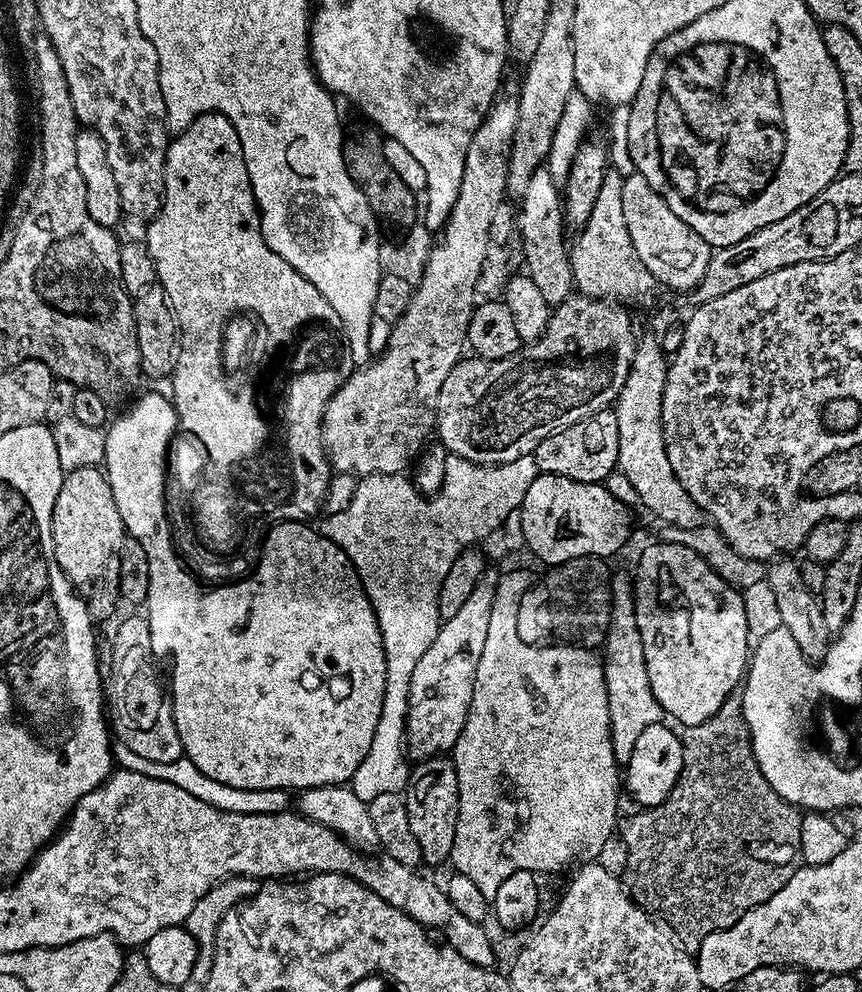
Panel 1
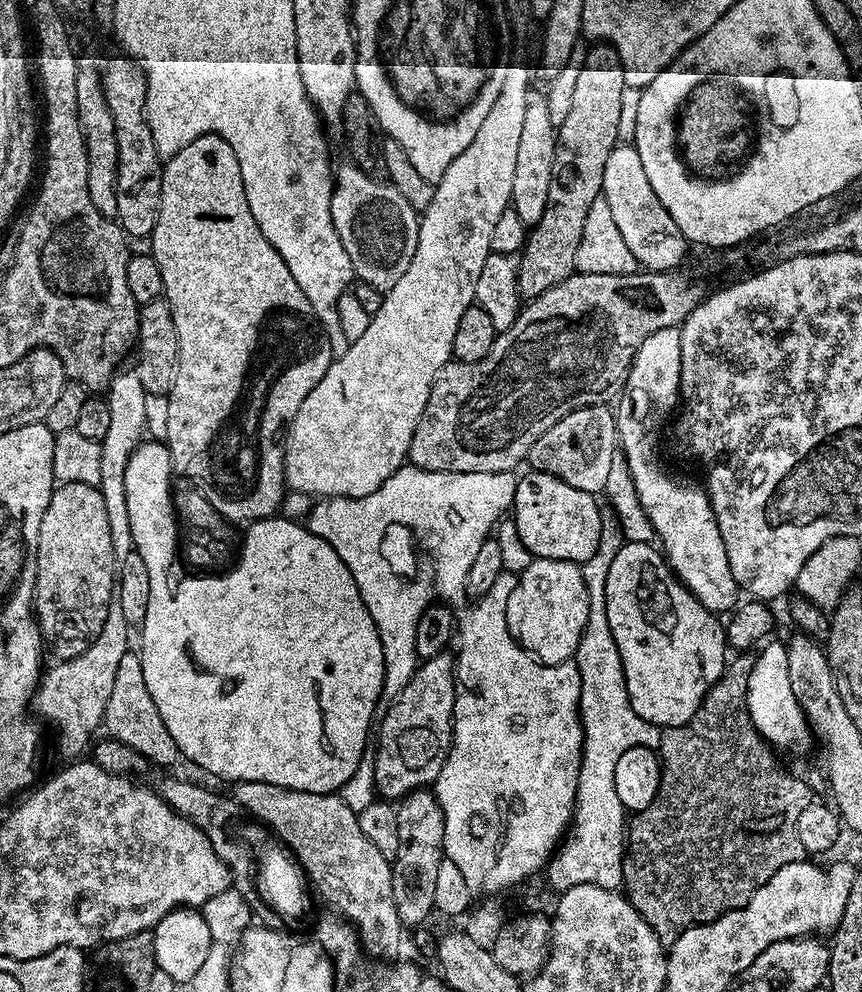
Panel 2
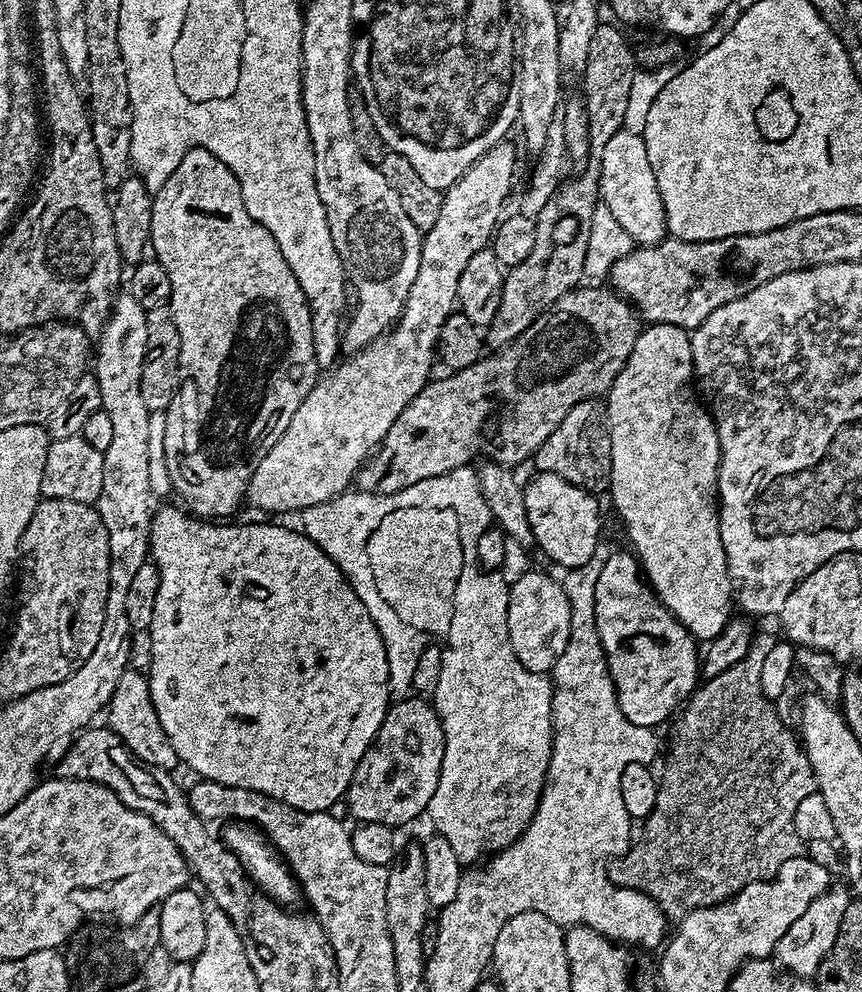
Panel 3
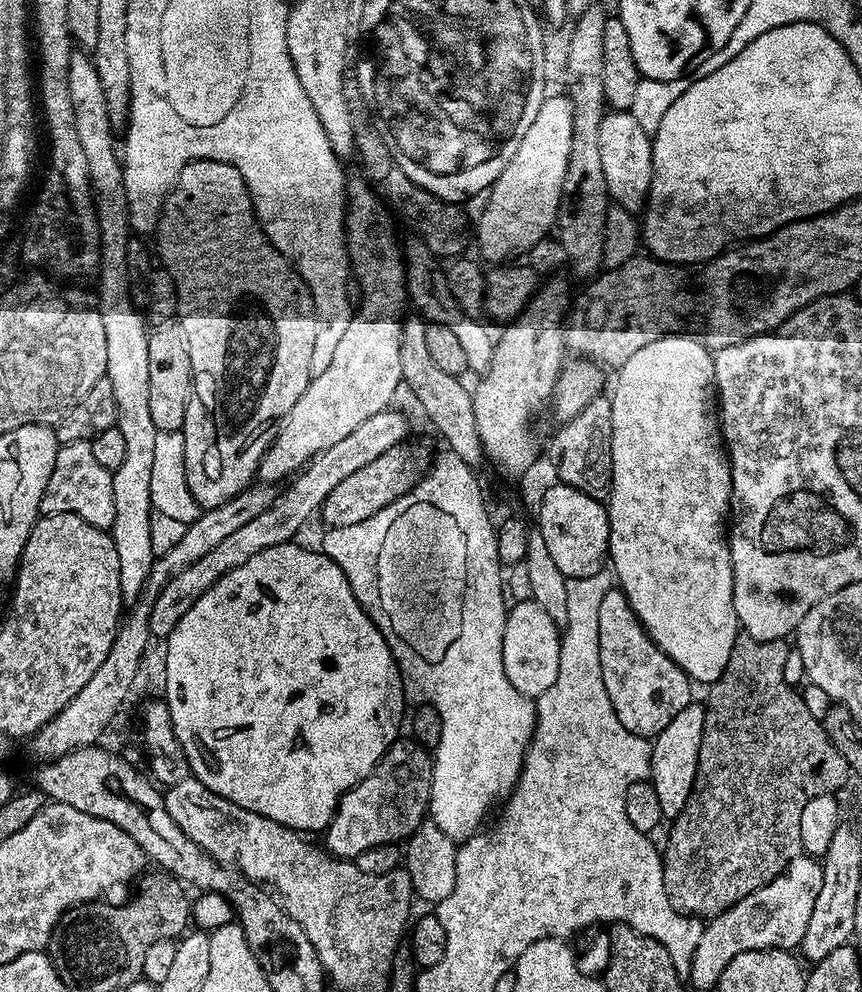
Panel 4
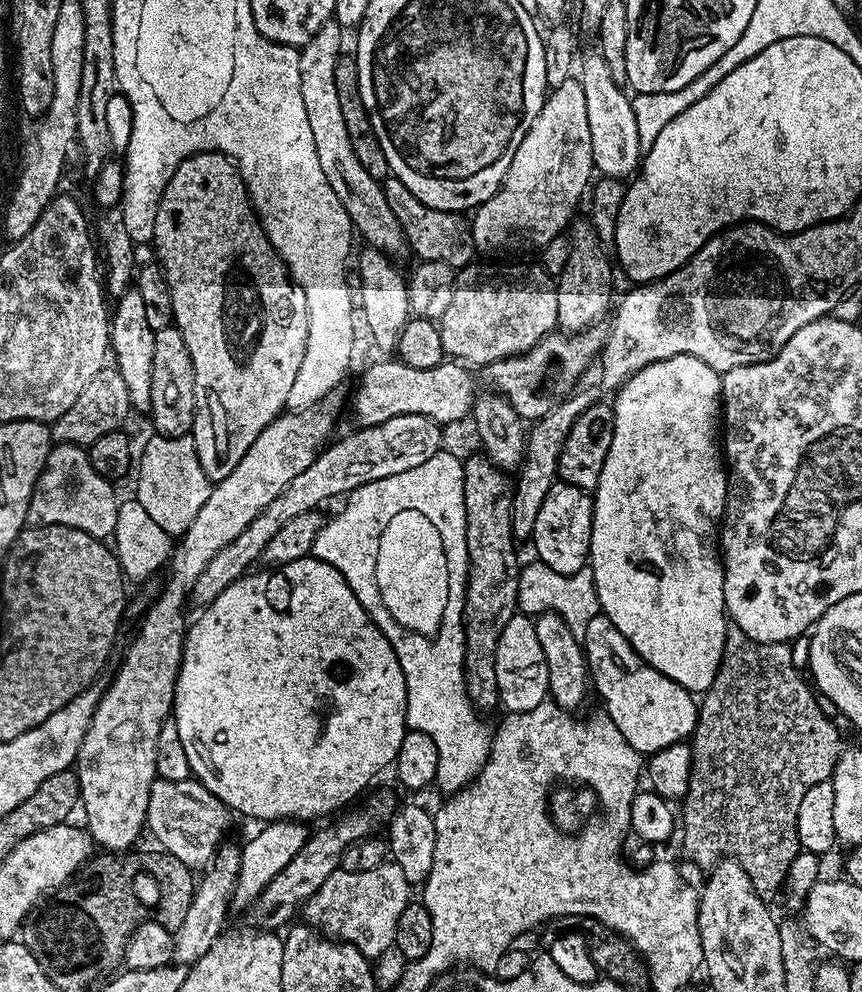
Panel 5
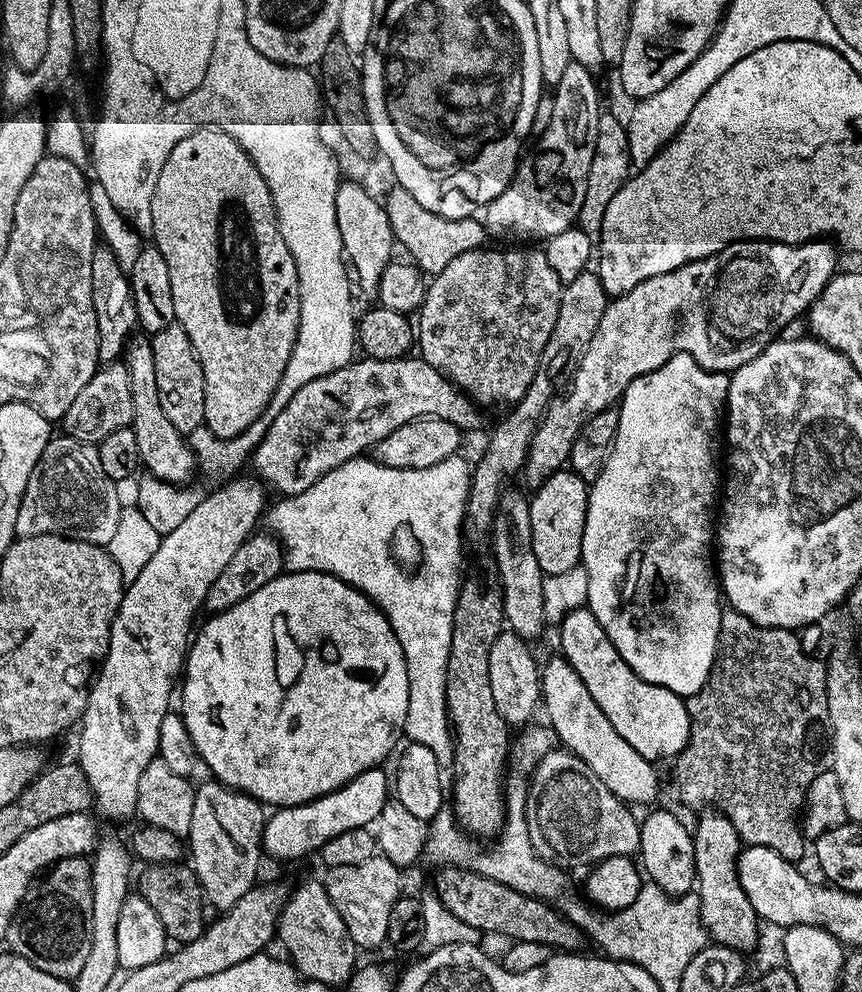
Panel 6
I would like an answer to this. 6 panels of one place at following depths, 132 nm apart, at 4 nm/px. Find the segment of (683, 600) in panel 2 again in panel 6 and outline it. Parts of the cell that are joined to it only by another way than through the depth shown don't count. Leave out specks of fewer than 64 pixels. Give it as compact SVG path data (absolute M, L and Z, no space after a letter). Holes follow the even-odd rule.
M583 606L566 614L564 620L558 625L558 631L560 631L559 651L568 659L570 666L574 666L574 670L578 670L578 678L582 678L582 682L586 682L586 690L590 690L594 702L598 702L602 714L606 714L606 718L610 718L610 726L614 726L618 734L648 761L659 762L658 760L664 760L667 756L669 758L679 756L688 744L688 735L690 734L690 718L685 697L638 678L638 674L634 674L634 670L630 670L630 666L626 666L626 662L618 654L618 650L614 650L614 642L610 642L610 638L606 638L606 630L602 630L598 618L594 618L594 614L588 607Z

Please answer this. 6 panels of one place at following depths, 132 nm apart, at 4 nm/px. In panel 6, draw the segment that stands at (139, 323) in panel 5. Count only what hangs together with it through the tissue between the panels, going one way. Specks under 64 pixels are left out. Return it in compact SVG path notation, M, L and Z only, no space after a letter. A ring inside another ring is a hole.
M133 334L124 347L122 363L130 374L130 398L134 398L134 418L130 427L134 430L134 438L138 438L138 454L143 467L159 480L168 484L184 486L189 483L192 471L197 471L196 456L187 439L178 430L174 430L170 418L162 410L162 402L158 402L158 386L154 382L154 350L152 341L147 335Z

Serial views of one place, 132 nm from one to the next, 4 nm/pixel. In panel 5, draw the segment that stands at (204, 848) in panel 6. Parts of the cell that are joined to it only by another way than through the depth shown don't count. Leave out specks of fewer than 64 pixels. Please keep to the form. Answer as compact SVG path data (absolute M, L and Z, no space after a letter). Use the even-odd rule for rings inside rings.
M221 843L212 860L199 873L194 884L190 910L186 910L186 918L182 918L182 926L174 930L174 960L177 965L191 966L214 946L214 942L225 931L224 919L230 916L229 904L232 892L238 882L240 868L241 845Z

